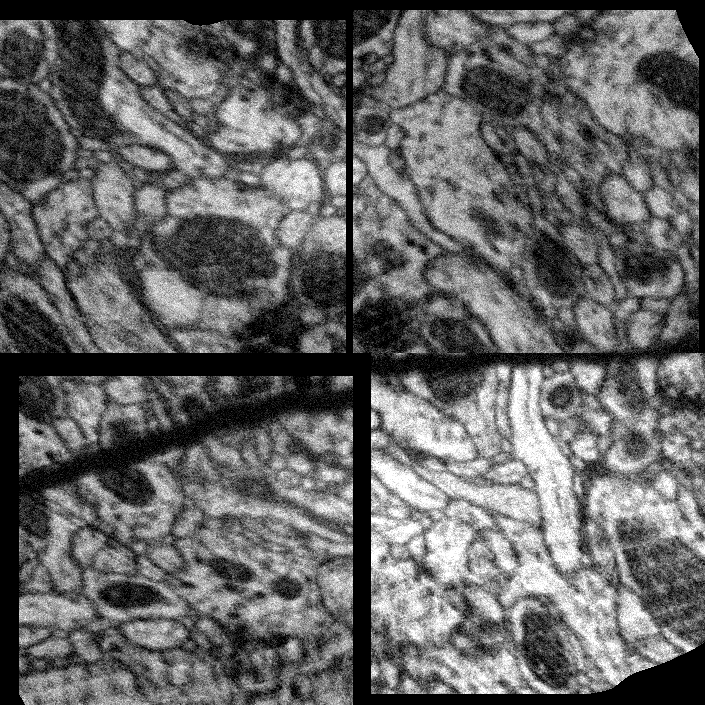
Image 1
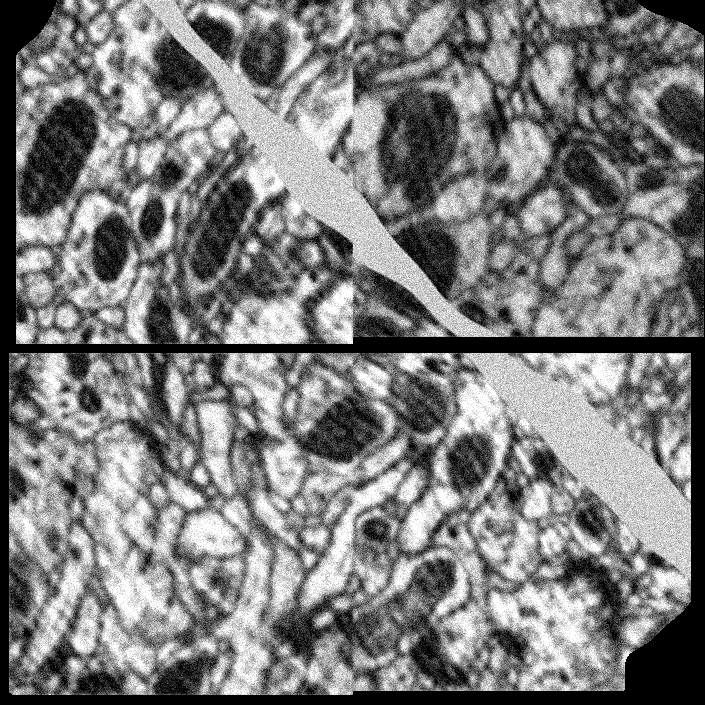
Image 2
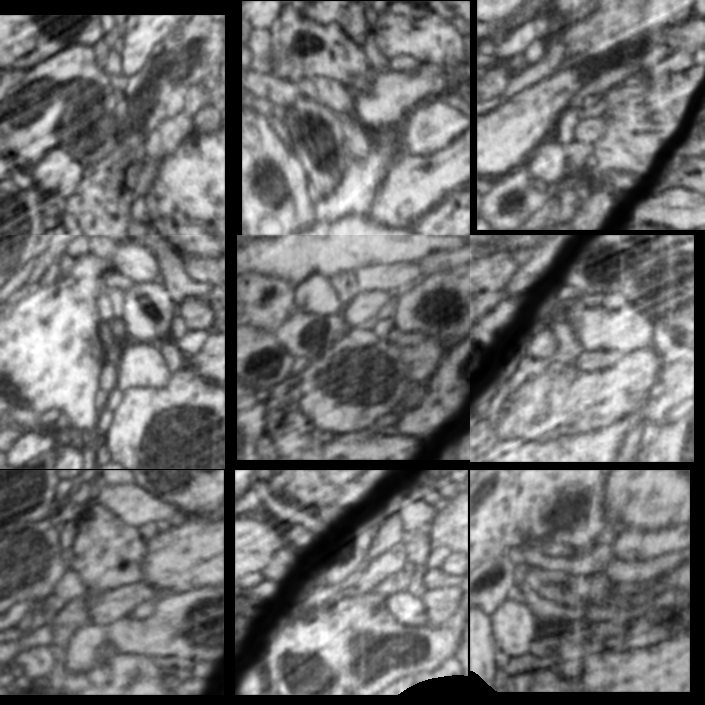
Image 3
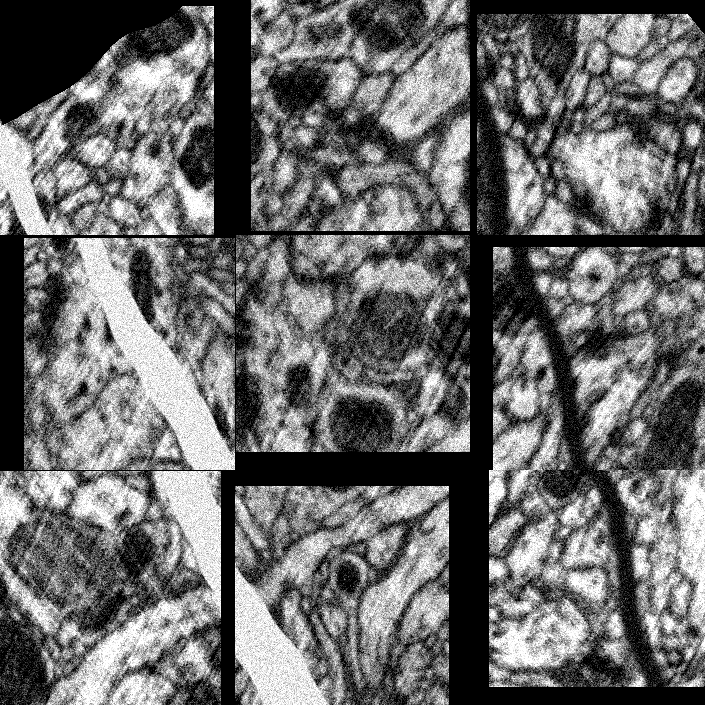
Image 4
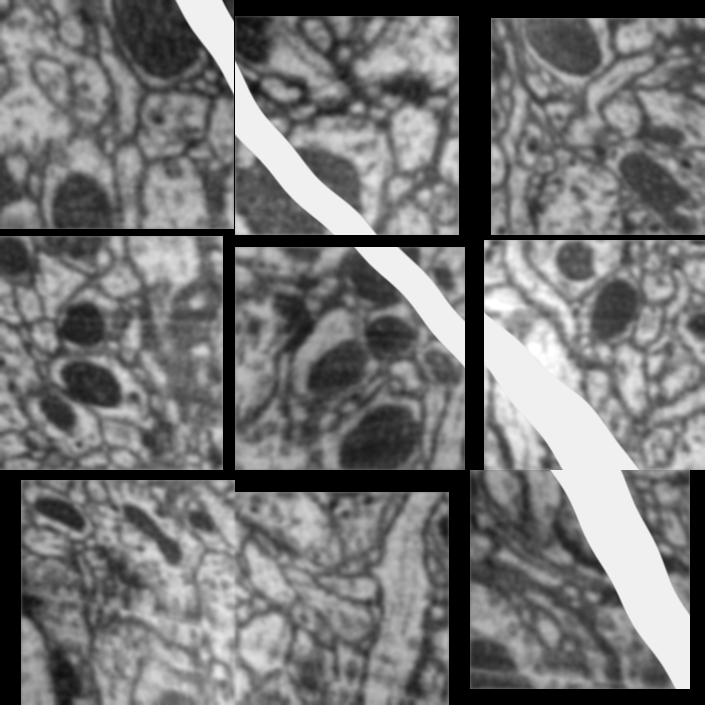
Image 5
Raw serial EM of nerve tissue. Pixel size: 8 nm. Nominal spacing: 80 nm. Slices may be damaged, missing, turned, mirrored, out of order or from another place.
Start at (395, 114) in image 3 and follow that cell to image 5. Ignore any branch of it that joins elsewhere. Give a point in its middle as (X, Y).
(631, 383)

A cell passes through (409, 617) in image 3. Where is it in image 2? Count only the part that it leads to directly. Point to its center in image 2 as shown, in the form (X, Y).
(39, 260)

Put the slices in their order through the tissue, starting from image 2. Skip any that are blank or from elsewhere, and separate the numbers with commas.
2, 1, 5, 4, 3

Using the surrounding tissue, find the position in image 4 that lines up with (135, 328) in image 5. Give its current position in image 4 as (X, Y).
(322, 131)

